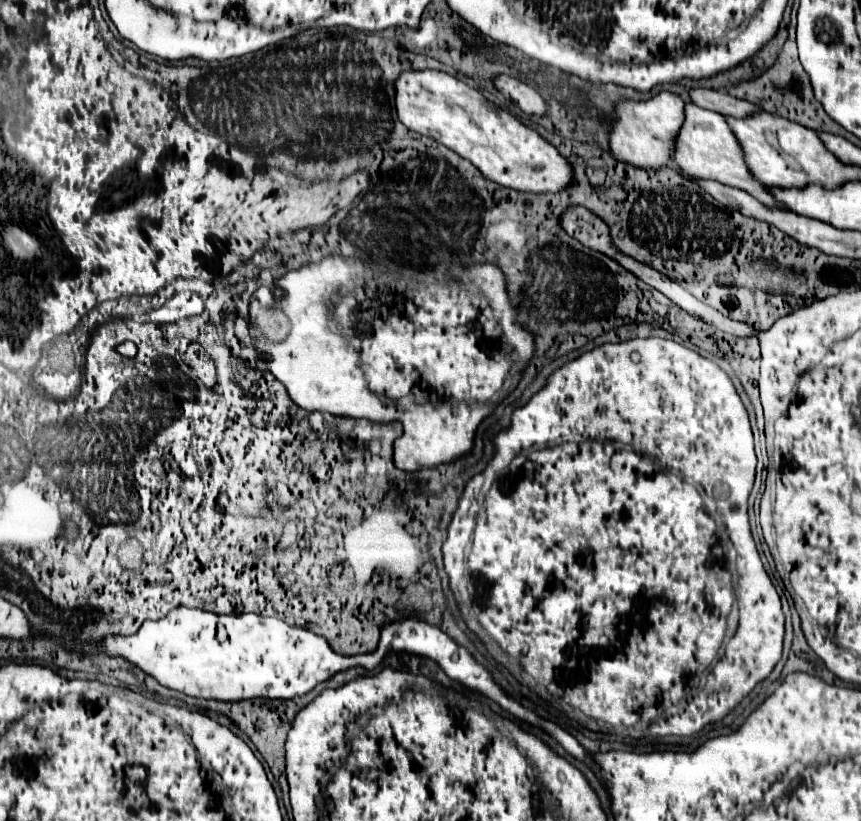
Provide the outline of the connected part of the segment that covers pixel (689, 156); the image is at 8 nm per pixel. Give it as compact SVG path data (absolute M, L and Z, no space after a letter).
M686 102L684 104L684 124L680 128L680 134L676 134L676 136L678 138L674 138L672 156L674 156L676 166L682 168L686 174L690 174L694 178L708 178L708 180L716 180L716 182L722 182L728 186L742 188L766 206L784 208L770 196L766 186L748 172L744 158L742 158L742 150L740 150L732 130L728 128L728 124L724 122L724 118L720 114L716 114L712 110L704 110L692 102Z

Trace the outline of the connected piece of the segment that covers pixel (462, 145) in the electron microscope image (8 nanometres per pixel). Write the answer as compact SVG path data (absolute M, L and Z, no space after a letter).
M436 70L404 72L396 82L396 106L398 106L400 122L406 128L422 136L430 136L436 142L444 144L446 148L454 150L462 158L470 160L488 180L500 186L518 192L532 192L532 194L560 194L574 184L572 164L546 138L542 138L534 128L524 126L510 112L502 108L496 110L496 106L492 106L478 90L470 88L468 84L456 80L450 74L436 72Z

